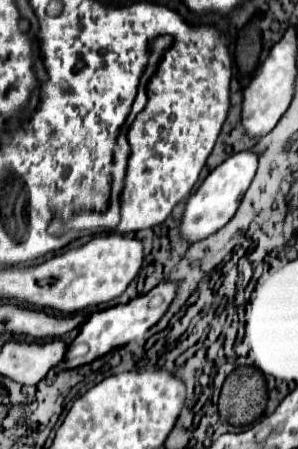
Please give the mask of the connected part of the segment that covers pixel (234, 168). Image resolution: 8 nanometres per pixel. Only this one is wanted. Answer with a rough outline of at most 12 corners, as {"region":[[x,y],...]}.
{"region":[[237,152],[185,204],[183,240],[203,240],[235,214],[257,172]]}

